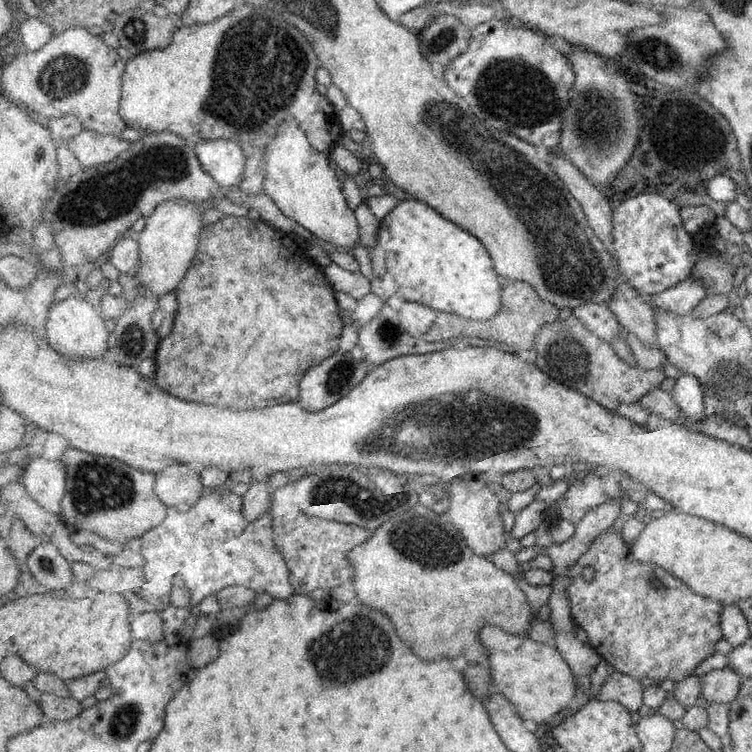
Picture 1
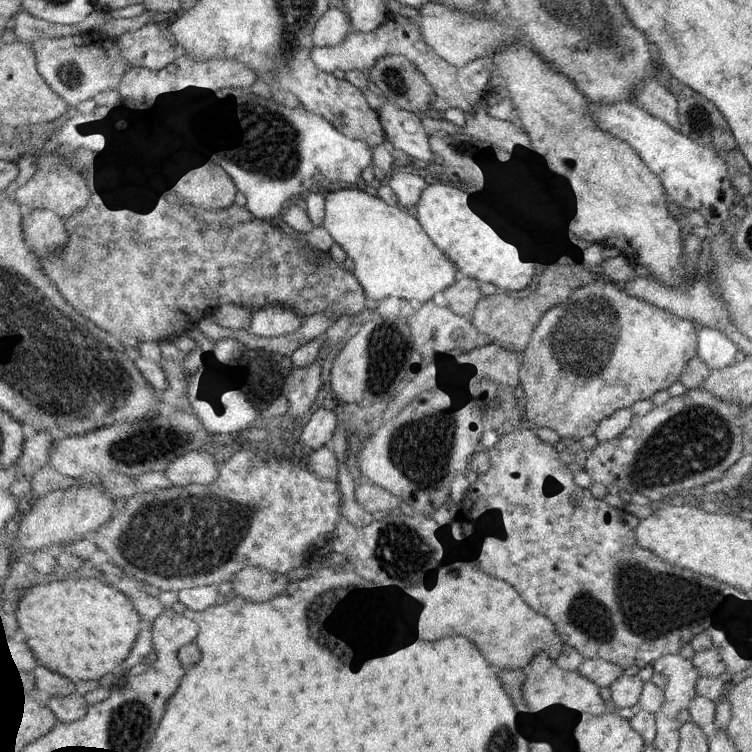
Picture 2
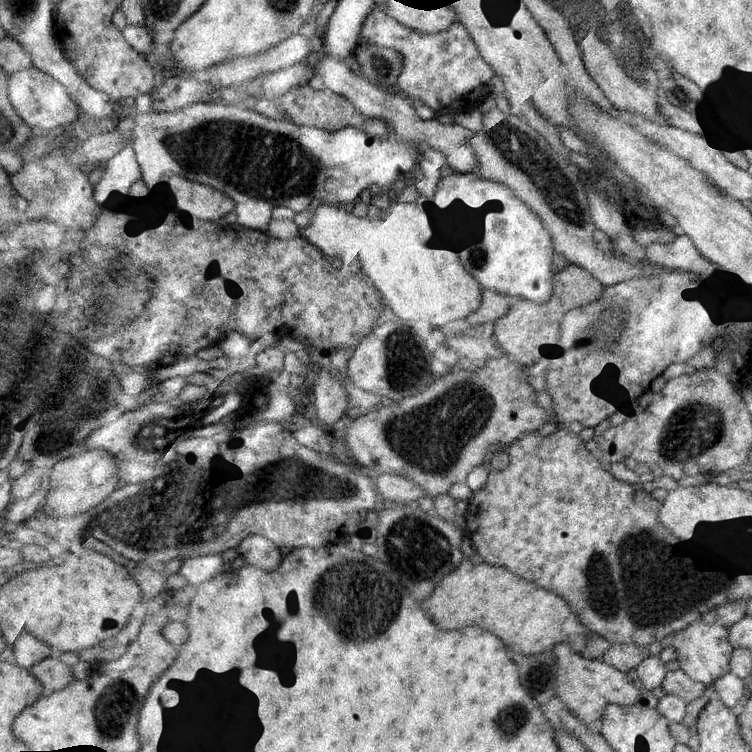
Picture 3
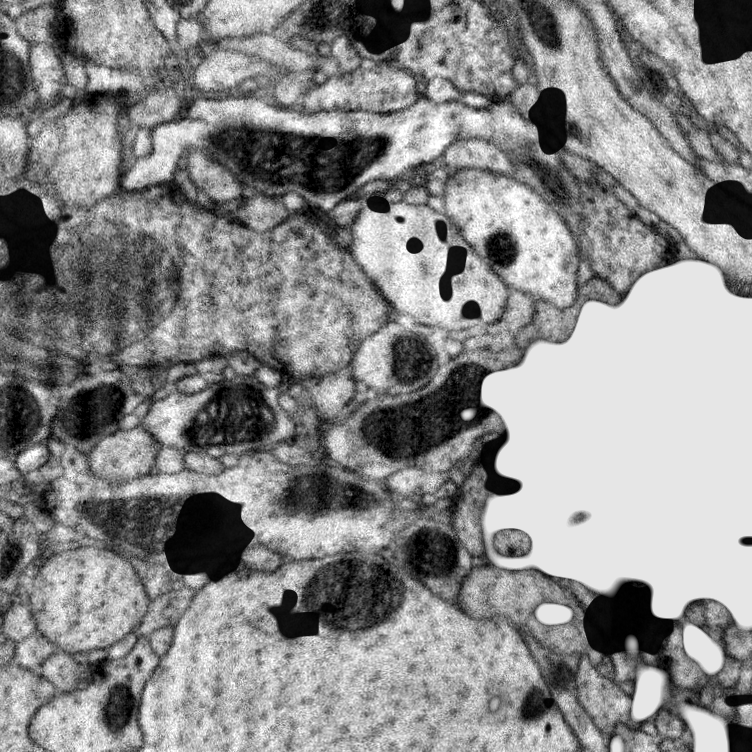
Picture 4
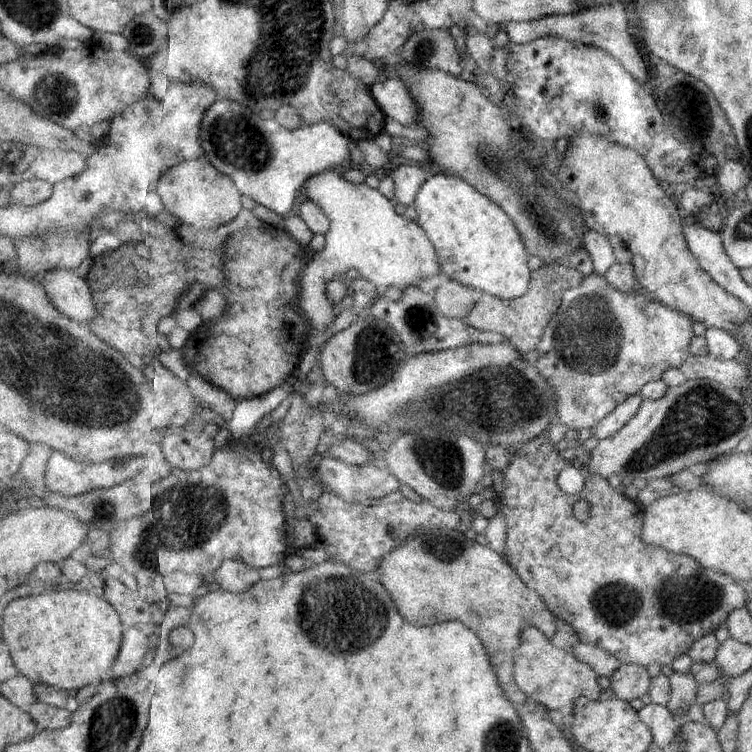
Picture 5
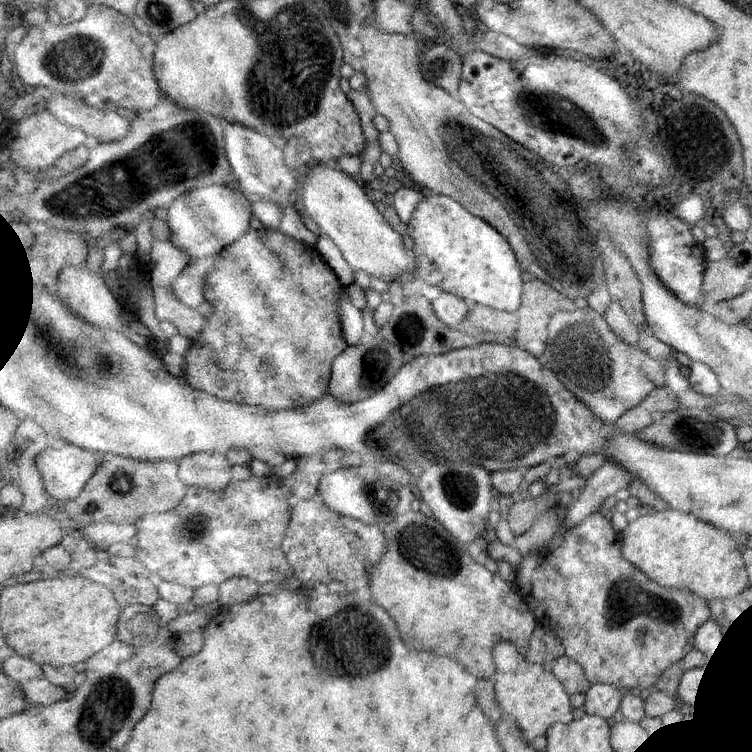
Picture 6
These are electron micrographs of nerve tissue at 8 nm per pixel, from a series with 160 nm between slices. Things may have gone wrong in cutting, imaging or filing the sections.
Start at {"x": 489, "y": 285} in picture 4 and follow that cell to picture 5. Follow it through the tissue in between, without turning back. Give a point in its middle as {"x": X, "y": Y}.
{"x": 386, "y": 249}

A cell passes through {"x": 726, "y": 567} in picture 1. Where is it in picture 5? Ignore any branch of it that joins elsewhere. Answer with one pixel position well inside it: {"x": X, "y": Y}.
{"x": 719, "y": 533}

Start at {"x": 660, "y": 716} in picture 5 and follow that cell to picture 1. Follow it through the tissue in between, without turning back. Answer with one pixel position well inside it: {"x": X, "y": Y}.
{"x": 656, "y": 732}

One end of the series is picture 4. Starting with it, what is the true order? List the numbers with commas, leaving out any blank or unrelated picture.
4, 3, 2, 5, 6, 1

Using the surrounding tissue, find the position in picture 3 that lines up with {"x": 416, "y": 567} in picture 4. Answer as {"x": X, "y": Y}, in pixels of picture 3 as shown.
{"x": 412, "y": 570}

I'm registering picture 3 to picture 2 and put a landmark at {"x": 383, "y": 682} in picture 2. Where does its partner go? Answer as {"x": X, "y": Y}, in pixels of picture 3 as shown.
{"x": 387, "y": 671}

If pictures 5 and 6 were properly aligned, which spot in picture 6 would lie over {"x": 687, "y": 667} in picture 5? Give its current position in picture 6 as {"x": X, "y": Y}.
{"x": 665, "y": 684}

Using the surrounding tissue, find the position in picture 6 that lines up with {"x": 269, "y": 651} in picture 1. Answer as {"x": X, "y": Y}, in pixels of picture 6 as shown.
{"x": 262, "y": 651}

